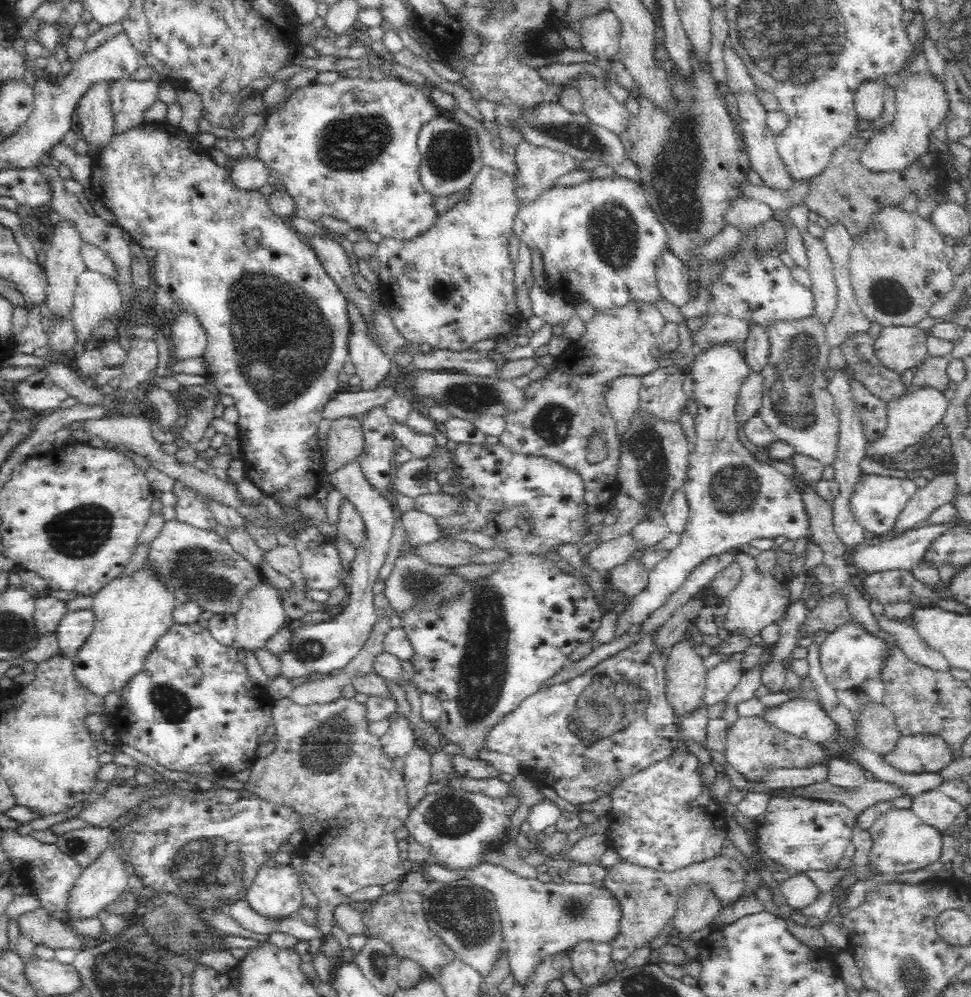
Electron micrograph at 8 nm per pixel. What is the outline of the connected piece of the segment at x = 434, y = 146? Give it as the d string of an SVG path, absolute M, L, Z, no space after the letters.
M436 117L427 122L418 133L417 147L421 151L421 181L433 196L448 196L469 188L476 175L482 170L482 151L478 143L478 133L471 127L461 125L458 120Z

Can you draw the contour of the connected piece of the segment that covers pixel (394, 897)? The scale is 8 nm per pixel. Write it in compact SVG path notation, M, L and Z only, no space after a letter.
M406 890L380 896L372 902L368 912L359 913L359 916L362 917L366 940L374 937L386 942L398 962L402 958L416 962L421 968L422 977L439 981L442 967L450 964L456 957L454 951L433 930L430 930L423 911L423 897L418 892Z

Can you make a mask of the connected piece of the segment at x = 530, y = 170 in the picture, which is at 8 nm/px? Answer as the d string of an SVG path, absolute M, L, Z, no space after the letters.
M525 140L516 147L513 157L517 165L513 179L522 204L554 187L558 178L577 168L571 154Z

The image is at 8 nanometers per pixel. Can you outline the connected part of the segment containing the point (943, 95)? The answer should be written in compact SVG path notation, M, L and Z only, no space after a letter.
M930 69L906 77L894 89L894 120L867 140L861 154L861 163L872 172L899 171L926 154L928 134L938 128L950 112L951 100L944 82L940 82Z

